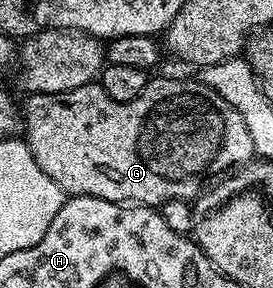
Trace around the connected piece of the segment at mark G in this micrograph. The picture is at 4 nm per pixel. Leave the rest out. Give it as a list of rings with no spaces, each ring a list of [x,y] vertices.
[[[197,78],[150,79],[143,94],[131,98],[131,102],[115,102],[97,82],[62,93],[34,92],[24,98],[25,105],[22,103],[19,108],[24,142],[35,162],[39,162],[39,170],[69,196],[103,198],[107,202],[133,206],[160,206],[168,200],[193,202],[206,187],[205,180],[244,166],[255,156],[251,134],[239,112]]]

